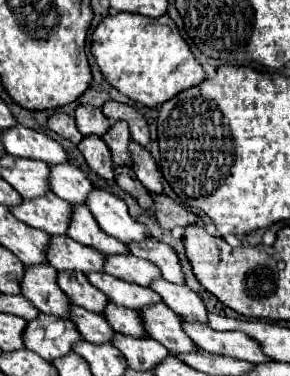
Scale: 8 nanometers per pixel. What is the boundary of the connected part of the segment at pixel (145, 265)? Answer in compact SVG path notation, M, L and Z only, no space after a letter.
M112 255L106 257L104 271L112 277L118 277L128 283L136 283L142 287L150 287L152 281L160 275L160 269L146 259L138 259L134 255Z

